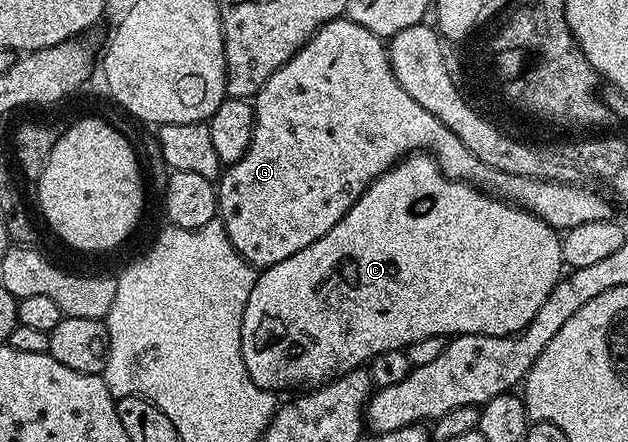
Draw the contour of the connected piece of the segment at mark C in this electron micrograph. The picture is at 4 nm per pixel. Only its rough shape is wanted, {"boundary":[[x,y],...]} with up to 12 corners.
{"boundary":[[412,153],[256,274],[249,377],[306,393],[425,337],[518,335],[532,211]]}

